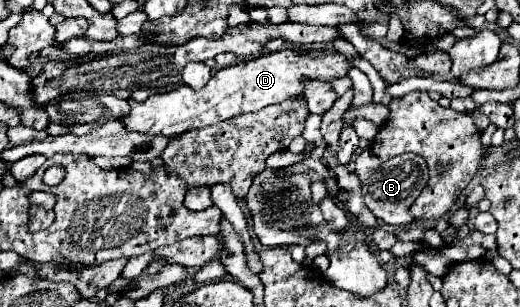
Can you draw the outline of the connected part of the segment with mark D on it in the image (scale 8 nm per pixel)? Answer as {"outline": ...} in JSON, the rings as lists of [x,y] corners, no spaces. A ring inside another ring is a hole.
{"outline":[[[291,49],[267,53],[257,59],[245,59],[231,67],[219,69],[199,91],[191,89],[189,85],[181,85],[169,93],[155,93],[143,103],[129,101],[131,113],[129,117],[125,117],[125,127],[141,133],[167,135],[167,137],[175,133],[185,133],[189,129],[215,125],[229,117],[249,111],[259,111],[271,103],[281,103],[285,99],[297,97],[303,91],[301,77],[331,81],[335,77],[347,75],[349,69],[351,65],[339,53],[327,53],[317,59],[309,55],[297,55]]]}

